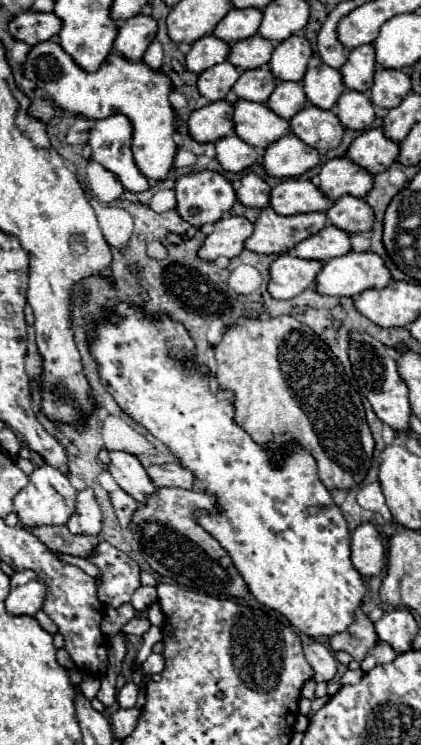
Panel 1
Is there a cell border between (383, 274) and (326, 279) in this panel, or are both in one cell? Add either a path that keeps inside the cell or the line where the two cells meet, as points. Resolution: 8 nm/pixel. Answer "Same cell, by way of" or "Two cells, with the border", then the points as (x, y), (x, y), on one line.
Same cell, by way of (370, 274), (367, 282)

